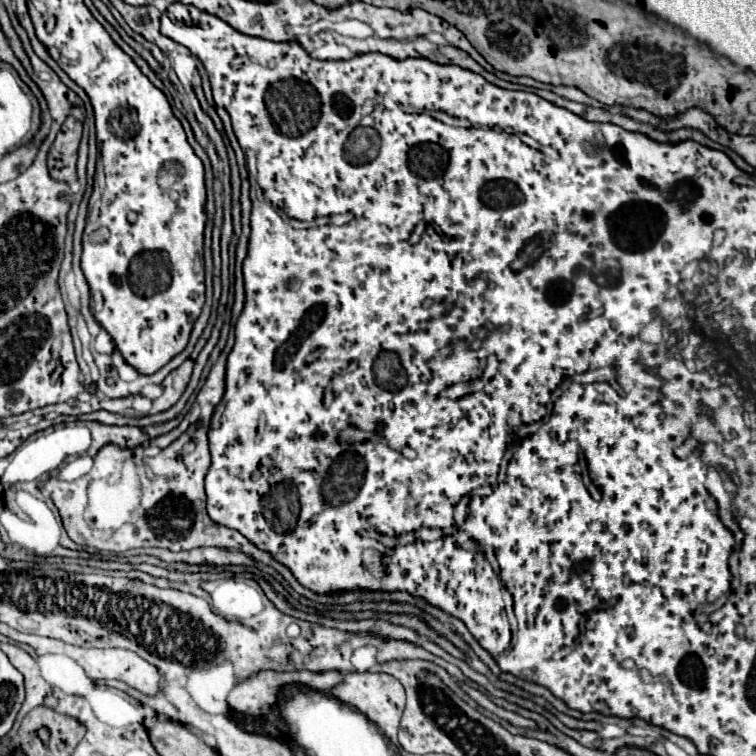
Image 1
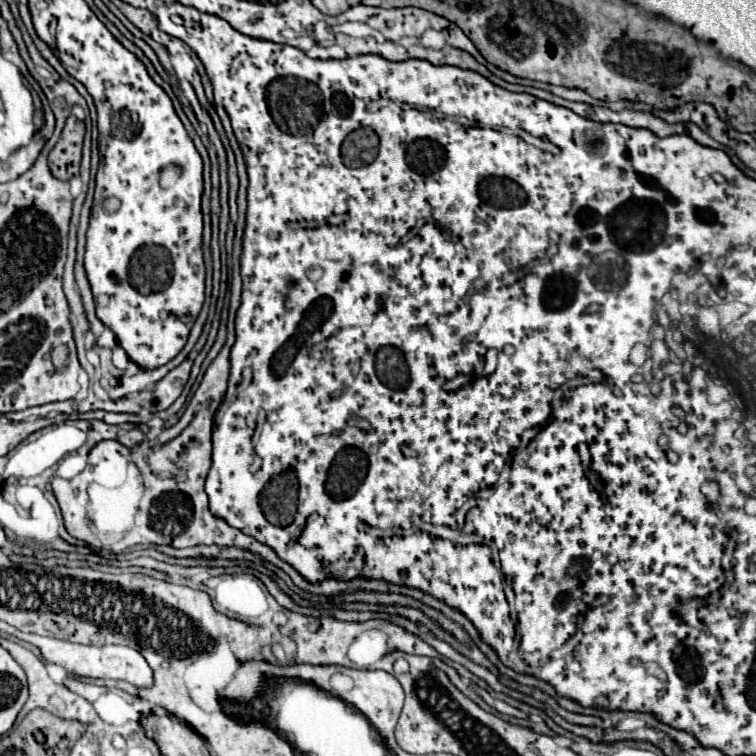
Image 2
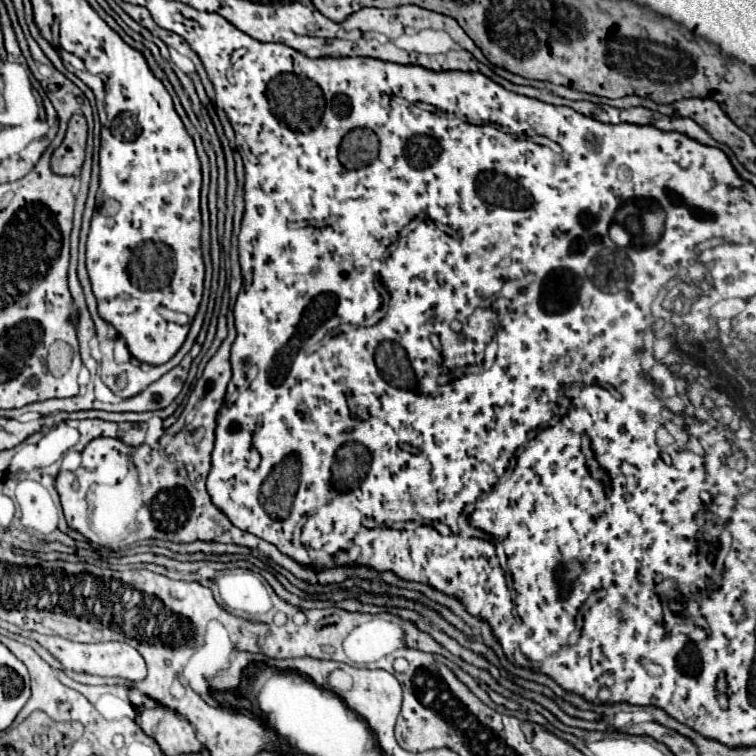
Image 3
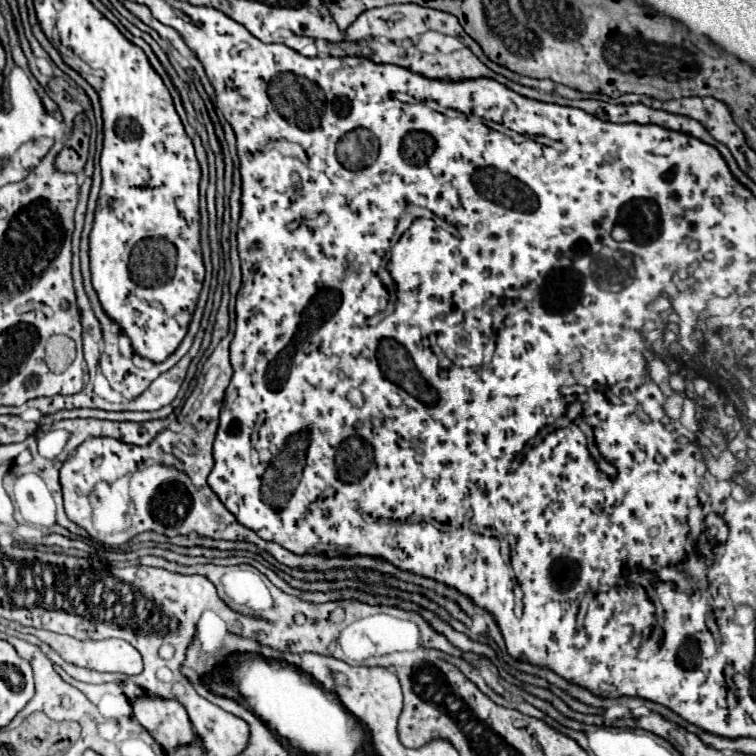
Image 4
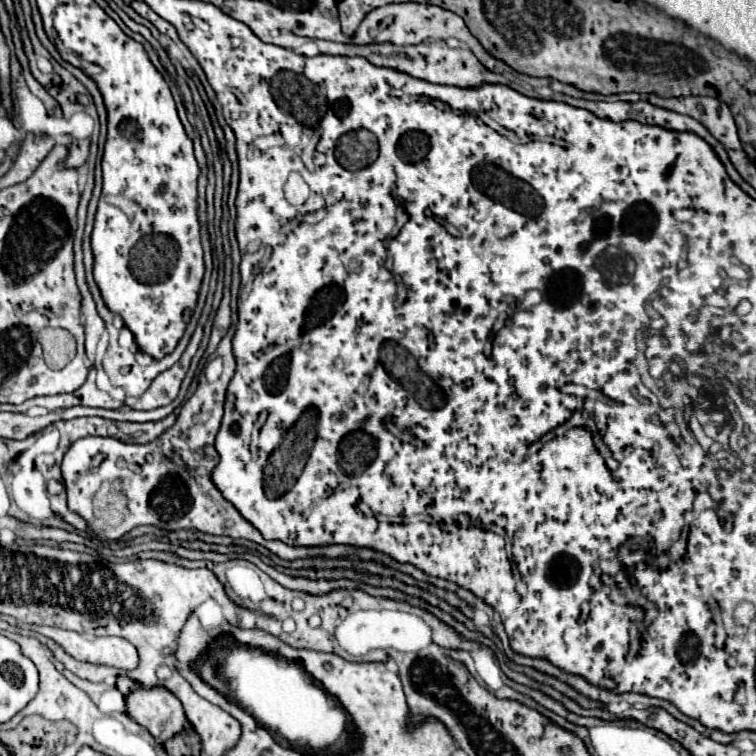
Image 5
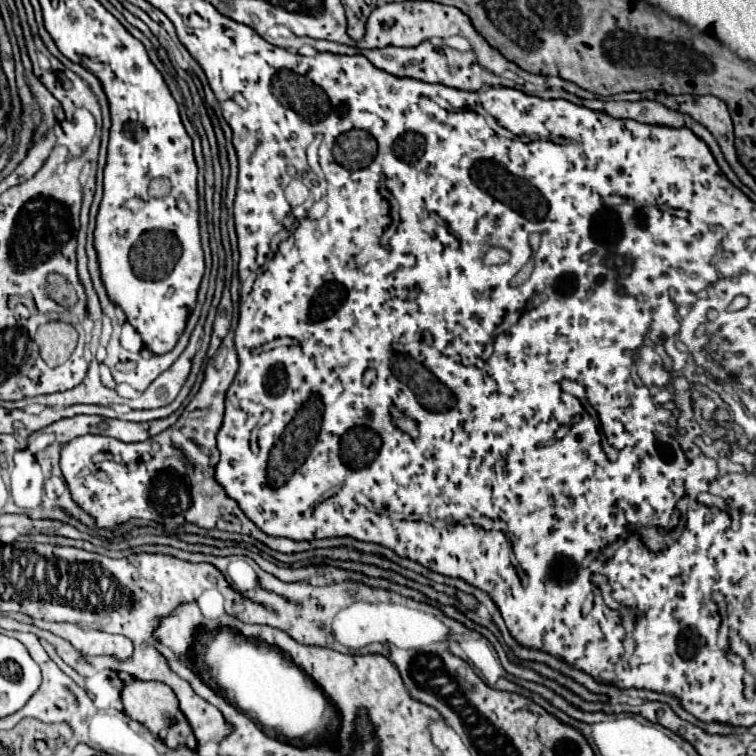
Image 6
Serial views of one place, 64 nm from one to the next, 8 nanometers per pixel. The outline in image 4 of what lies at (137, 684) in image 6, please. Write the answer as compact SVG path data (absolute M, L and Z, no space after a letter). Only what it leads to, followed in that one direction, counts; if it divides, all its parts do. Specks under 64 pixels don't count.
M142 694L132 700L132 716L166 752L194 740L192 724L178 700Z

